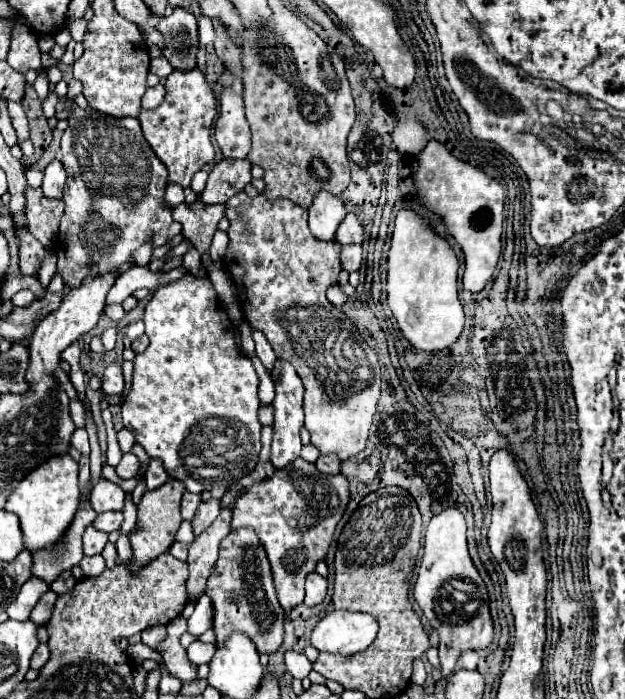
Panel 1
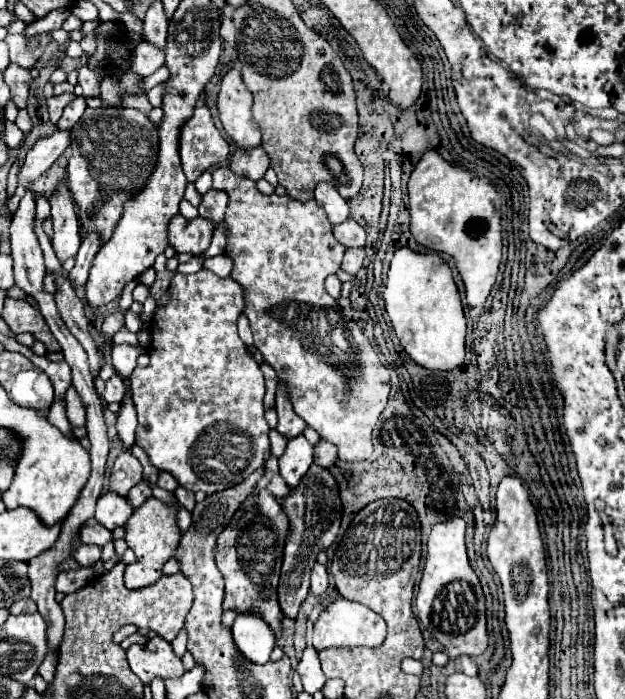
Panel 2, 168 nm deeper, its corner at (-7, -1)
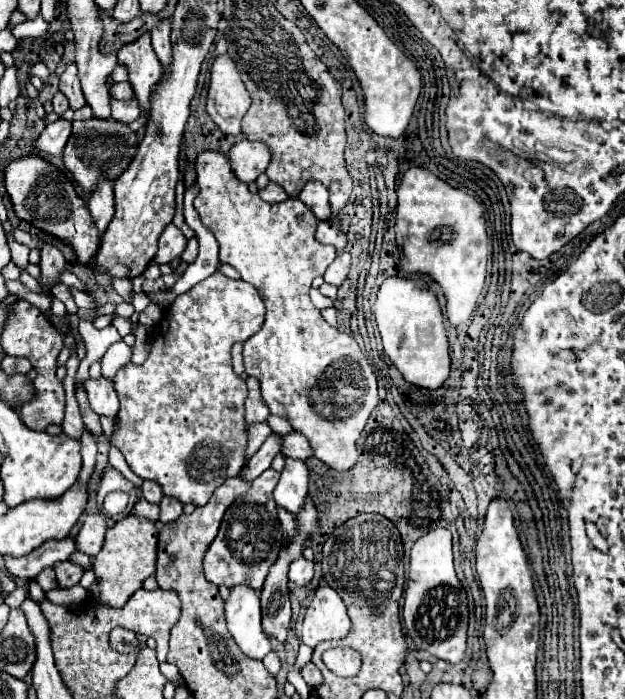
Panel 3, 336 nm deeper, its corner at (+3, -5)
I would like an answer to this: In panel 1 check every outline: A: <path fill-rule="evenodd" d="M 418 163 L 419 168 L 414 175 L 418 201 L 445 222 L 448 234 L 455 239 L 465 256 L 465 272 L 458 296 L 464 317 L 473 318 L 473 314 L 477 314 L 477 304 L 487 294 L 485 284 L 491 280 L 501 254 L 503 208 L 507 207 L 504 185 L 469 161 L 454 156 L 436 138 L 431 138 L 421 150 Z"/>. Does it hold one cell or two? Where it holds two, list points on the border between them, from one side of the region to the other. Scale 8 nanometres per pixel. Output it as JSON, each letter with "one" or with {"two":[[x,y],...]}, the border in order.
{"A":{"two":[[463,278],[462,285],[470,291],[484,288]]}}

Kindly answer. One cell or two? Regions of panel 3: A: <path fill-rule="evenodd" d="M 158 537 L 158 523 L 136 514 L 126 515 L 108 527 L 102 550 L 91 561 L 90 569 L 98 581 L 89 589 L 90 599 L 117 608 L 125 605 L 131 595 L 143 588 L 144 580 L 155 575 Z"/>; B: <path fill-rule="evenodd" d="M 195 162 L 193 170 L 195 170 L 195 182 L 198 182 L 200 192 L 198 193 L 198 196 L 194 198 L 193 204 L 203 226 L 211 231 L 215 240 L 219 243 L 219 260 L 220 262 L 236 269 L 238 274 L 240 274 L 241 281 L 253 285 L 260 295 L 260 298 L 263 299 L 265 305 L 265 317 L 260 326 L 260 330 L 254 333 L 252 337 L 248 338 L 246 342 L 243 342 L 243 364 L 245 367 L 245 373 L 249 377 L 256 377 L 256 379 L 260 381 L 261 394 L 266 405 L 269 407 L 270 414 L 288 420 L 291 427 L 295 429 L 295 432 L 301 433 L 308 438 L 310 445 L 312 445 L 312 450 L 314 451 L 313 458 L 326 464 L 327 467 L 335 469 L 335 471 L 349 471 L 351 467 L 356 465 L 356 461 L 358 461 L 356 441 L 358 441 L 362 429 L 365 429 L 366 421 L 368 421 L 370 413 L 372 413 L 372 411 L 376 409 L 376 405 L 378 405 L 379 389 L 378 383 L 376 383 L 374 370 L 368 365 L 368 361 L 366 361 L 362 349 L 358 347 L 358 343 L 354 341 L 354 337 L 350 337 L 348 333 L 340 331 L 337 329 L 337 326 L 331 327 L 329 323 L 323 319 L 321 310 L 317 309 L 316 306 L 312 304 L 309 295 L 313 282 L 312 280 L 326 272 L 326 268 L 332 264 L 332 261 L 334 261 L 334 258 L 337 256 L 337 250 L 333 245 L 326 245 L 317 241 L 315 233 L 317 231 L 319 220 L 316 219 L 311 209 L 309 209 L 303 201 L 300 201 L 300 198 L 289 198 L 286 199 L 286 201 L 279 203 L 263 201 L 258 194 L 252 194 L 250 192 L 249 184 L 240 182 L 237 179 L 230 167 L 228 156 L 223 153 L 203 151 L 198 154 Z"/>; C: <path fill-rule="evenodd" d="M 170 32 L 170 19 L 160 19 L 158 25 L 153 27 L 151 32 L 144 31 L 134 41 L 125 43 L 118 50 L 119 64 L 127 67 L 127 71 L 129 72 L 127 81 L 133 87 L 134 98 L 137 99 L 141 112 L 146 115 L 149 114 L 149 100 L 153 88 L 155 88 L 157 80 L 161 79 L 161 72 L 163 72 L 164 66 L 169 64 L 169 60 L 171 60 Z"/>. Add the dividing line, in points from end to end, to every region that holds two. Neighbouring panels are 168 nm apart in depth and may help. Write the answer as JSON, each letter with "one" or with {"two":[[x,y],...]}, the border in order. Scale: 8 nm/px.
{"A":"one","B":"one","C":{"two":[[151,32],[151,47],[163,66]]}}

